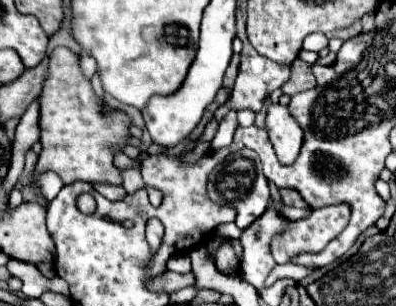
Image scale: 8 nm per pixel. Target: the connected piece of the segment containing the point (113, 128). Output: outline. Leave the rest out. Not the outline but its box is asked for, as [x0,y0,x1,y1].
[35,47,131,185]

